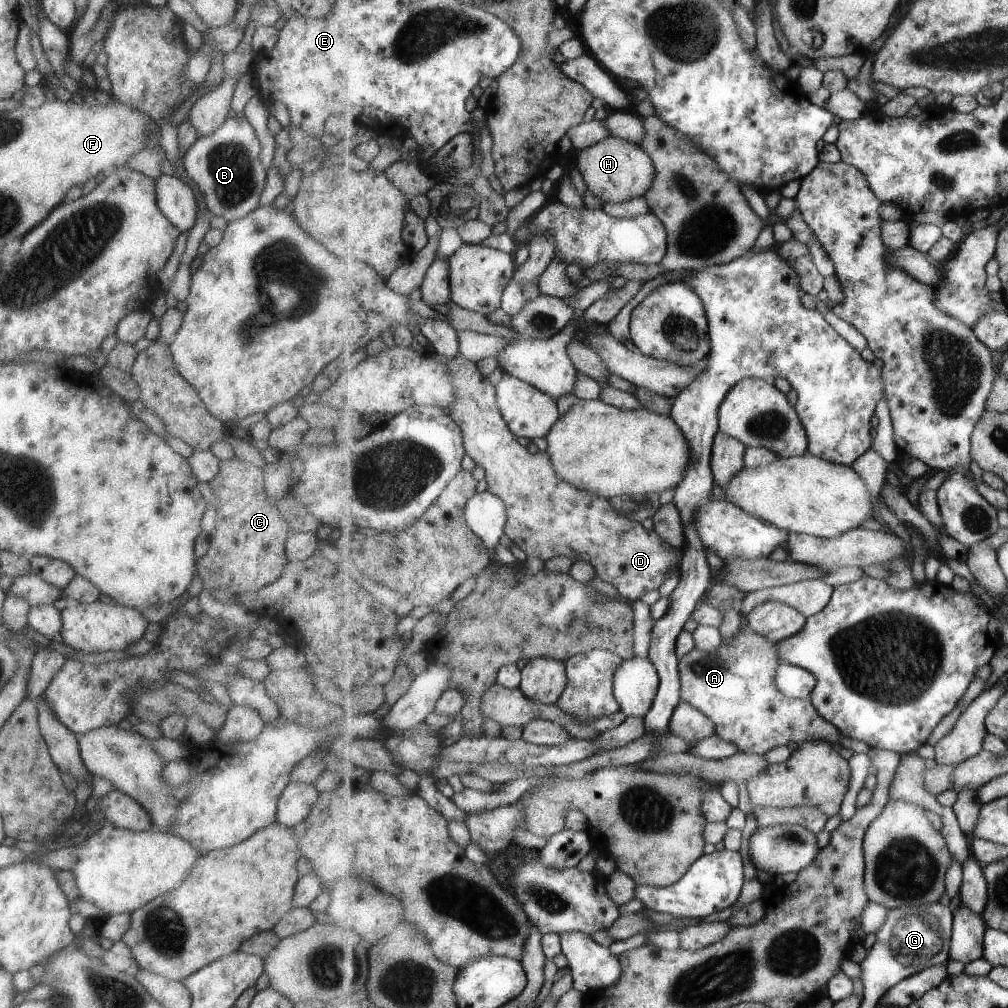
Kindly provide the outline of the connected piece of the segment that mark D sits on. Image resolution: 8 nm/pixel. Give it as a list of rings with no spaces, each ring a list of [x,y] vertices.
[[[461,353],[445,359],[449,360],[447,366],[455,380],[455,390],[458,391],[455,400],[457,404],[448,408],[447,413],[462,427],[467,455],[475,464],[487,470],[489,491],[503,498],[508,517],[504,533],[527,556],[536,556],[544,562],[559,556],[591,562],[596,567],[597,577],[613,585],[620,596],[633,601],[640,600],[647,592],[658,589],[673,570],[680,572],[681,553],[664,541],[655,529],[647,530],[641,522],[619,513],[611,506],[610,500],[602,495],[581,490],[571,482],[566,482],[555,470],[551,454],[547,454],[546,451],[531,454],[525,446],[519,444],[518,437],[511,431],[503,416],[496,387],[482,374],[475,362],[465,358]]]

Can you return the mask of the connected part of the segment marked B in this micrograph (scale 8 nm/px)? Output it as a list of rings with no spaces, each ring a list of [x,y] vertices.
[[[248,72],[235,82],[230,101],[235,118],[227,118],[215,132],[207,136],[198,136],[182,158],[183,170],[203,195],[207,211],[212,216],[221,216],[226,223],[244,218],[253,211],[266,184],[267,173],[259,162],[261,146],[251,124],[243,116],[243,106],[247,100],[259,94],[251,78],[252,74]]]

